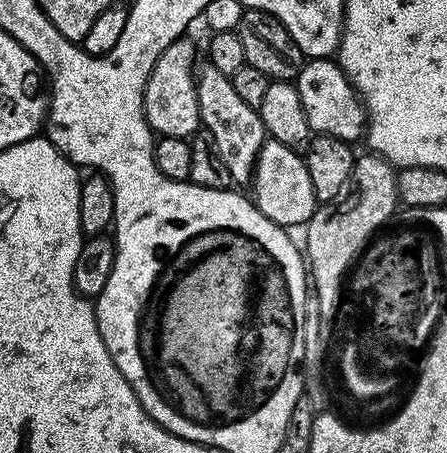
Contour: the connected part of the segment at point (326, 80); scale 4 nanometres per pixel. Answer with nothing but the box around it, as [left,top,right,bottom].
[294,57,368,143]

